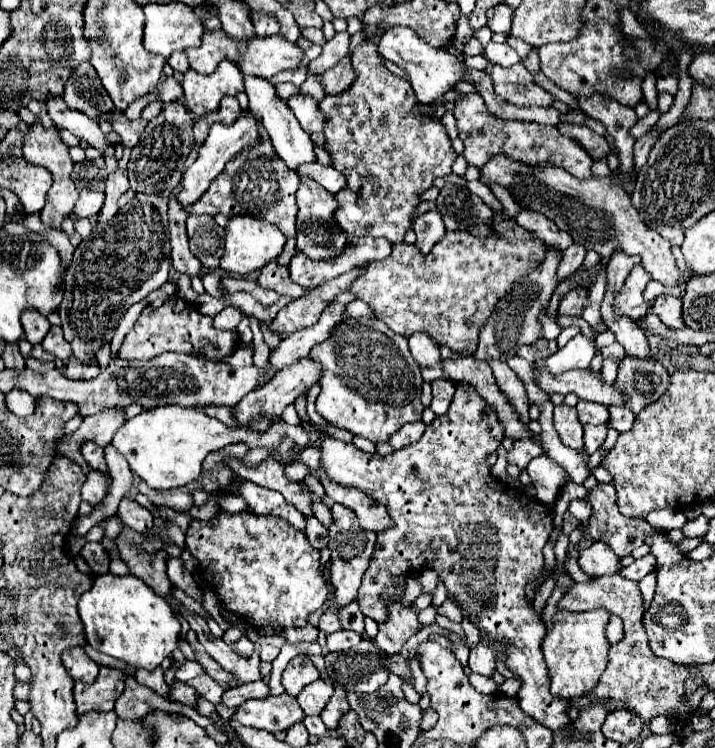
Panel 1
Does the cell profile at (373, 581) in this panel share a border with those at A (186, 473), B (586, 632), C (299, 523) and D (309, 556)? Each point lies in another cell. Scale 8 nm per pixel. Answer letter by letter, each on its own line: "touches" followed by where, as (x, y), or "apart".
A: touches (307, 433)
B: touches (546, 671)
C: apart
D: apart

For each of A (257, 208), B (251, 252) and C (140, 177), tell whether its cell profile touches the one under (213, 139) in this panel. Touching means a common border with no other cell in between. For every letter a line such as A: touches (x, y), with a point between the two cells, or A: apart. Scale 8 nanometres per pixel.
A: touches (222, 171)
B: apart
C: touches (181, 176)

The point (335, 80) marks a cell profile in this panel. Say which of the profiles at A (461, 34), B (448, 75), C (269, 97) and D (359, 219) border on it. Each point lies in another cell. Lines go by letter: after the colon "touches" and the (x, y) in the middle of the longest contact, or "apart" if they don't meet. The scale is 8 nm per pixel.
A: apart
B: apart
C: apart
D: touches (353, 80)

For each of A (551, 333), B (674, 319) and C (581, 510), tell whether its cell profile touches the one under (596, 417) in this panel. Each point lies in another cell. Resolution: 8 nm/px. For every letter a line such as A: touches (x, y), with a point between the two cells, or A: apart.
A: apart
B: apart
C: apart

